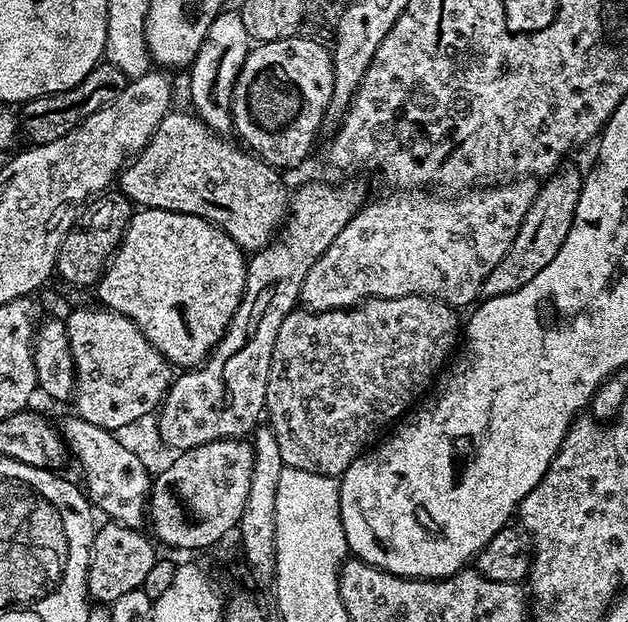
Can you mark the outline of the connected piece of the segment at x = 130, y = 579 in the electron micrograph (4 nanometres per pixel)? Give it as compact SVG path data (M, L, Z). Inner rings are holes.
M108 522L97 531L92 543L92 557L88 567L88 595L101 605L111 605L113 600L139 588L146 582L146 574L154 570L158 553L156 548L140 533L139 527Z

